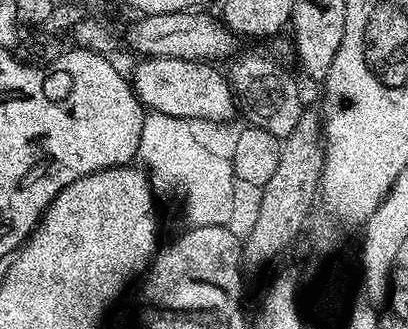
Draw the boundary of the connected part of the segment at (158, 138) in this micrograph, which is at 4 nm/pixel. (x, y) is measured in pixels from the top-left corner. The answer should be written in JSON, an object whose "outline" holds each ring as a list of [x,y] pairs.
{"outline":[[[147,112],[139,136],[137,158],[157,190],[170,188],[178,196],[186,197],[182,209],[191,226],[224,227],[235,237],[246,238],[258,219],[263,186],[243,185],[234,175],[231,158],[209,152],[198,141],[193,129],[193,124],[181,117]]]}

